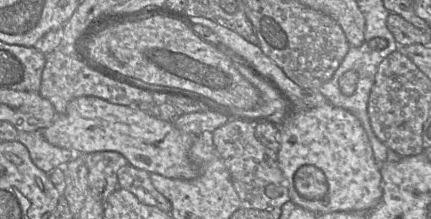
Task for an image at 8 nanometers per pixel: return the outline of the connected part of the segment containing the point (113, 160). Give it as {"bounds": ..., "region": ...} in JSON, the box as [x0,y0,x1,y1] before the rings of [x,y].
{"bounds":[84,151,128,202],"region":[[[103,151],[84,155],[88,168],[88,187],[104,202],[118,188],[117,174],[128,164],[127,159],[118,152]]]}

